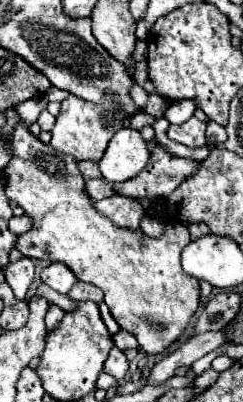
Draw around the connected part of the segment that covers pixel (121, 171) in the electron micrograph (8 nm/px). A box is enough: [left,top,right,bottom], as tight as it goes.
[99,126,149,182]

